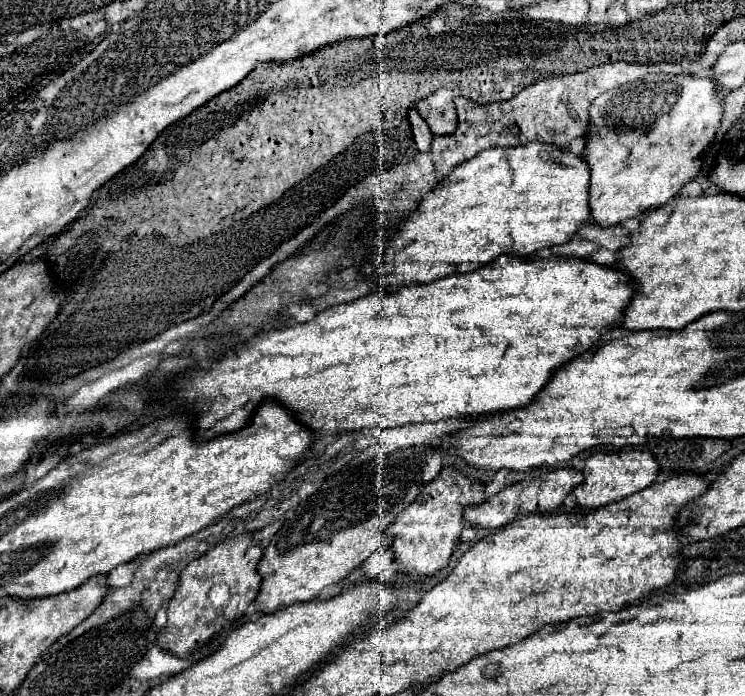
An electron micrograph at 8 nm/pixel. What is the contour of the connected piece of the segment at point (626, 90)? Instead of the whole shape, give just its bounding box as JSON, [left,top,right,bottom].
[586,74,724,226]

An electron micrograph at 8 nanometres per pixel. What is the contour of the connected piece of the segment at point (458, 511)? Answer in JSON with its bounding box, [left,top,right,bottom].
[386,466,484,576]

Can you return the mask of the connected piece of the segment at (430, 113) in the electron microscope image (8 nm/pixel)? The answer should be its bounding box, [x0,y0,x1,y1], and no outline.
[416,88,458,134]

